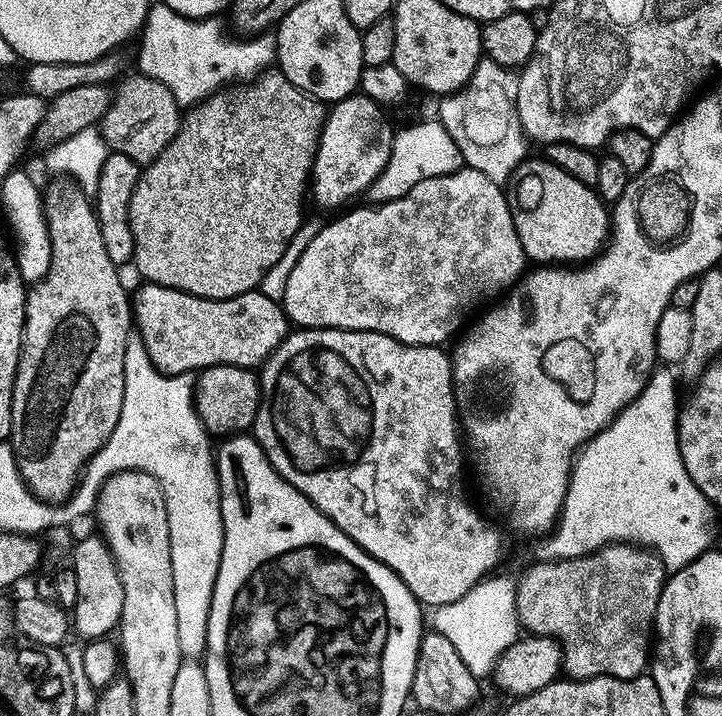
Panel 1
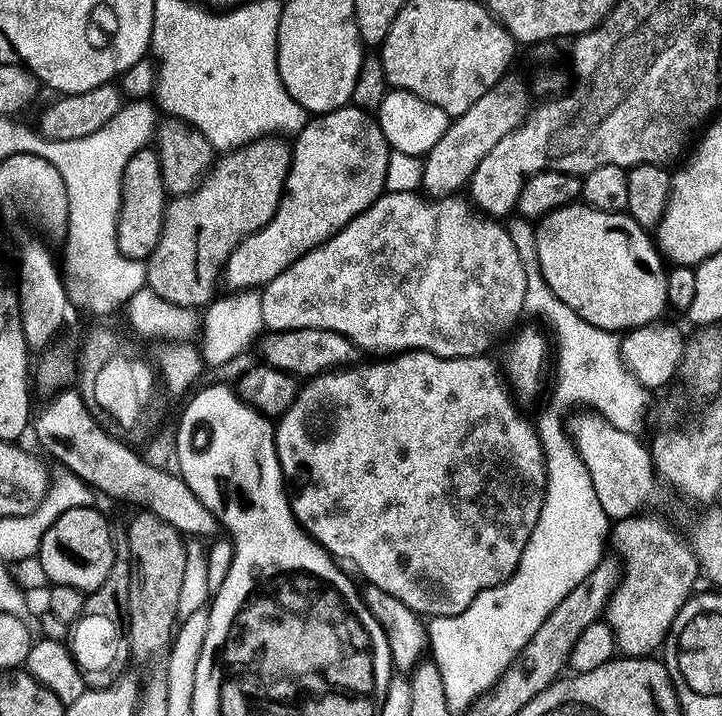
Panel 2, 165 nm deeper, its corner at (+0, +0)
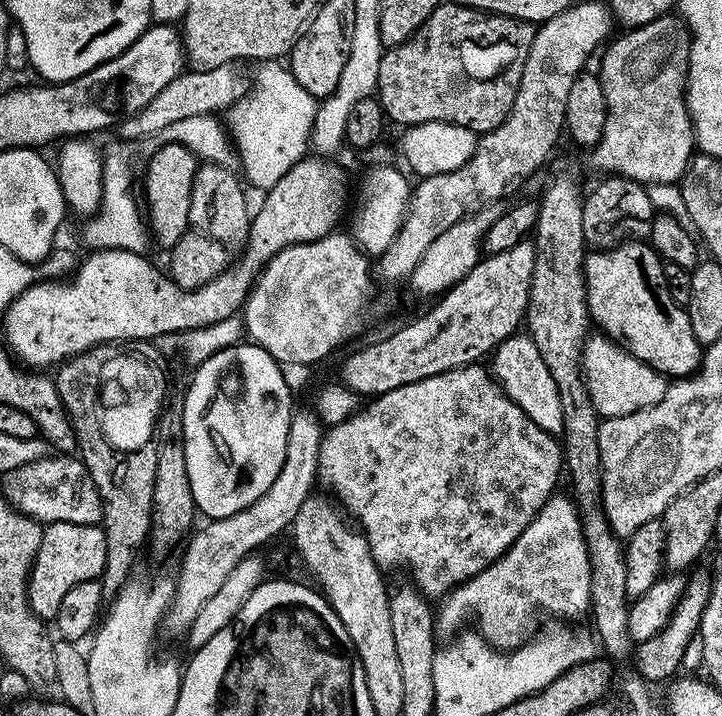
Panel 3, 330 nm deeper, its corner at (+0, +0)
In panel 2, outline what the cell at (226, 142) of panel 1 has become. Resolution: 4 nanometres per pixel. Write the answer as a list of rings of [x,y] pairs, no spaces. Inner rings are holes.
[[[267,135],[221,155],[194,191],[169,199],[168,207],[164,210],[162,234],[152,255],[146,261],[147,287],[157,292],[166,302],[183,308],[200,310],[211,304],[217,295],[216,283],[221,283],[230,254],[246,237],[262,230],[262,226],[266,226],[266,222],[274,218],[288,181],[291,161],[289,141],[286,142],[284,138],[277,138],[275,135]]]

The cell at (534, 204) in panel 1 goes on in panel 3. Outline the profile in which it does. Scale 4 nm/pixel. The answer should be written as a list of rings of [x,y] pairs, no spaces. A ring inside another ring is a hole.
[[[621,242],[613,248],[592,250],[584,257],[583,274],[588,297],[588,315],[601,333],[615,340],[631,356],[649,364],[655,372],[665,378],[691,376],[699,369],[702,346],[694,338],[685,305],[670,294],[664,277],[665,261],[648,242]]]

